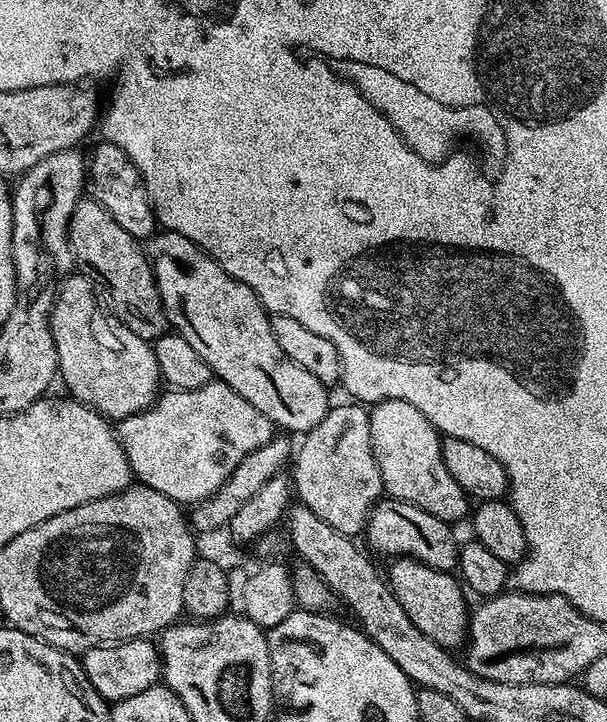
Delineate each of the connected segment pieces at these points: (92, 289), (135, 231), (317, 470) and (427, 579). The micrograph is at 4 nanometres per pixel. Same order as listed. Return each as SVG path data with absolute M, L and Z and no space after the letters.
M69 275L59 285L52 307L59 379L64 379L71 399L93 408L109 421L119 422L148 411L156 403L162 388L152 344L138 338L134 330L127 328L112 313L91 276L76 275Z
M100 142L93 150L92 156L90 152L86 160L86 188L91 199L98 201L108 211L110 218L114 218L114 222L118 222L118 226L126 230L126 234L141 242L156 235L158 231L156 209L148 197L144 176L117 144Z
M347 402L329 407L326 418L318 422L310 431L303 433L304 440L294 452L294 463L290 468L290 478L294 483L294 492L298 497L299 503L306 505L322 522L334 526L338 534L356 538L367 529L368 516L376 507L384 492L384 483L382 474L378 470L378 462L374 462L374 450L370 442L370 418L368 417L369 409L360 402Z
M396 558L386 568L388 587L398 598L402 610L410 618L426 638L430 638L438 646L449 650L463 649L468 638L468 622L470 604L464 601L465 589L461 581L452 572L443 572L431 568L411 558Z

